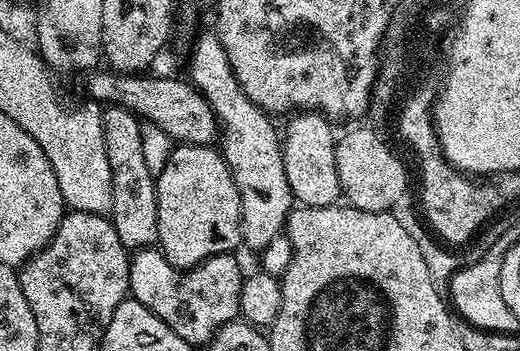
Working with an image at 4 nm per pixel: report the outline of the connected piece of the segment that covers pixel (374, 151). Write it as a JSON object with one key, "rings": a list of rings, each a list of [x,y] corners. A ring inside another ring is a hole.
{"rings":[[[358,127],[335,142],[336,173],[340,177],[342,194],[349,206],[361,211],[390,211],[401,195],[407,194],[406,167],[394,156],[394,151],[374,131]]]}

